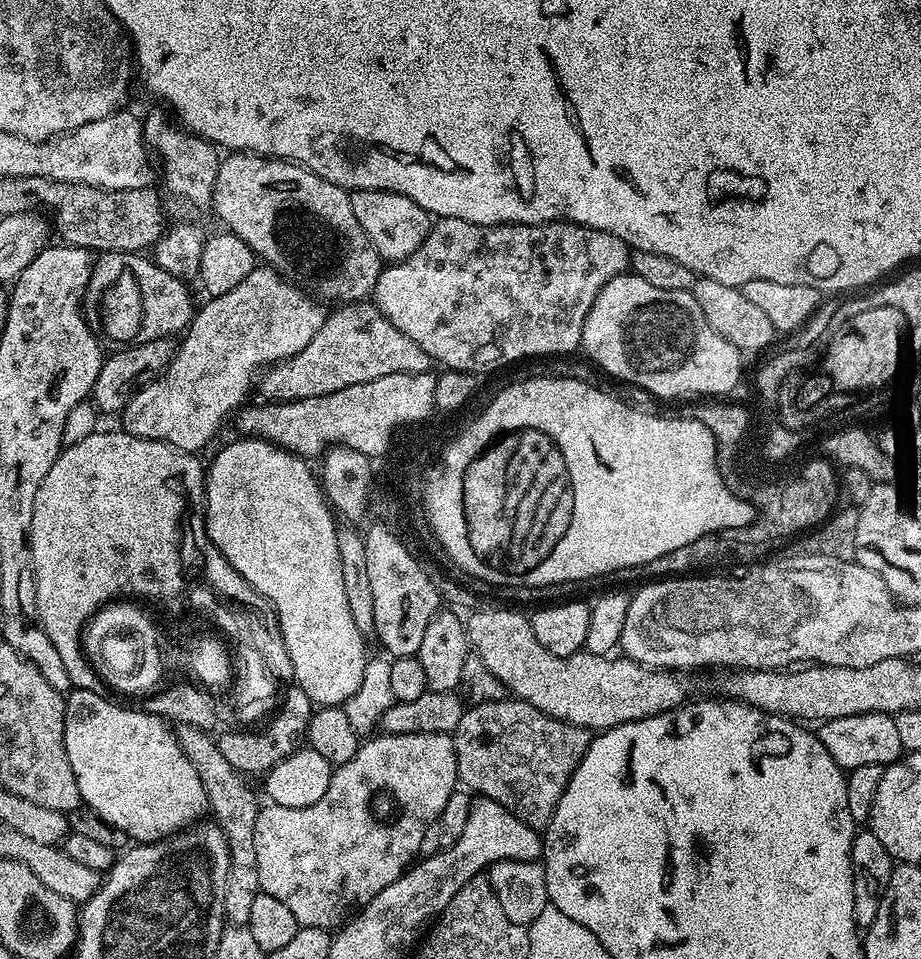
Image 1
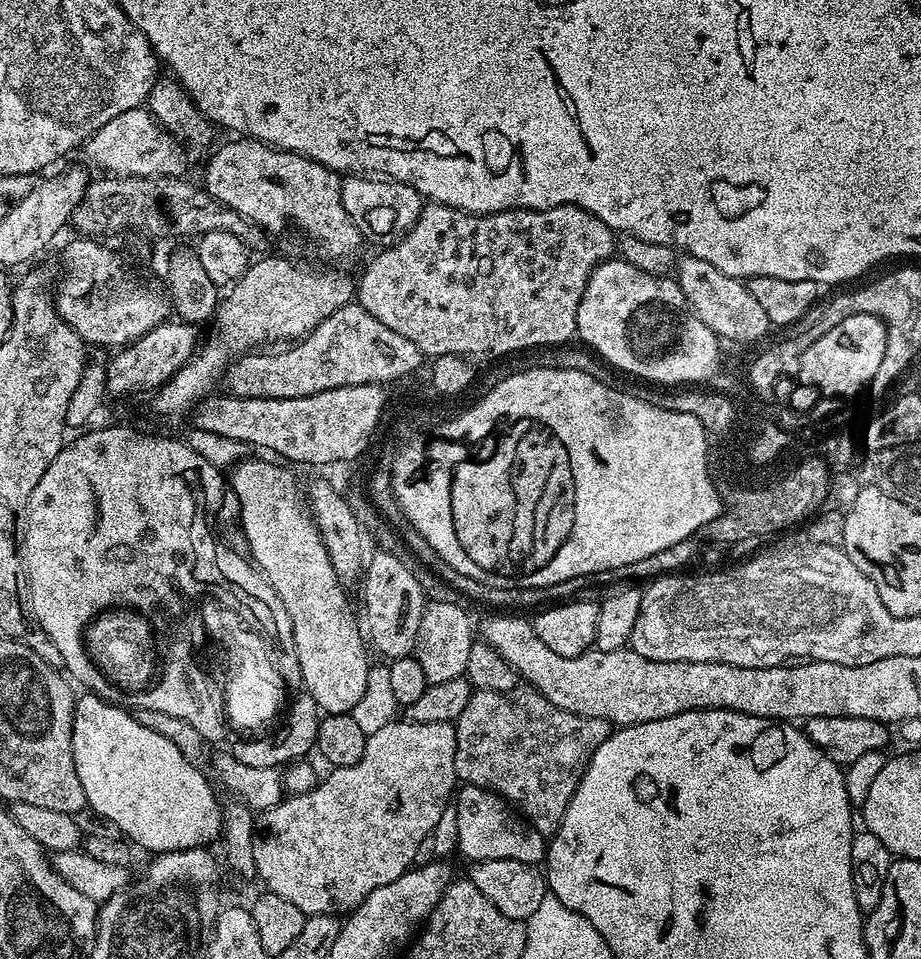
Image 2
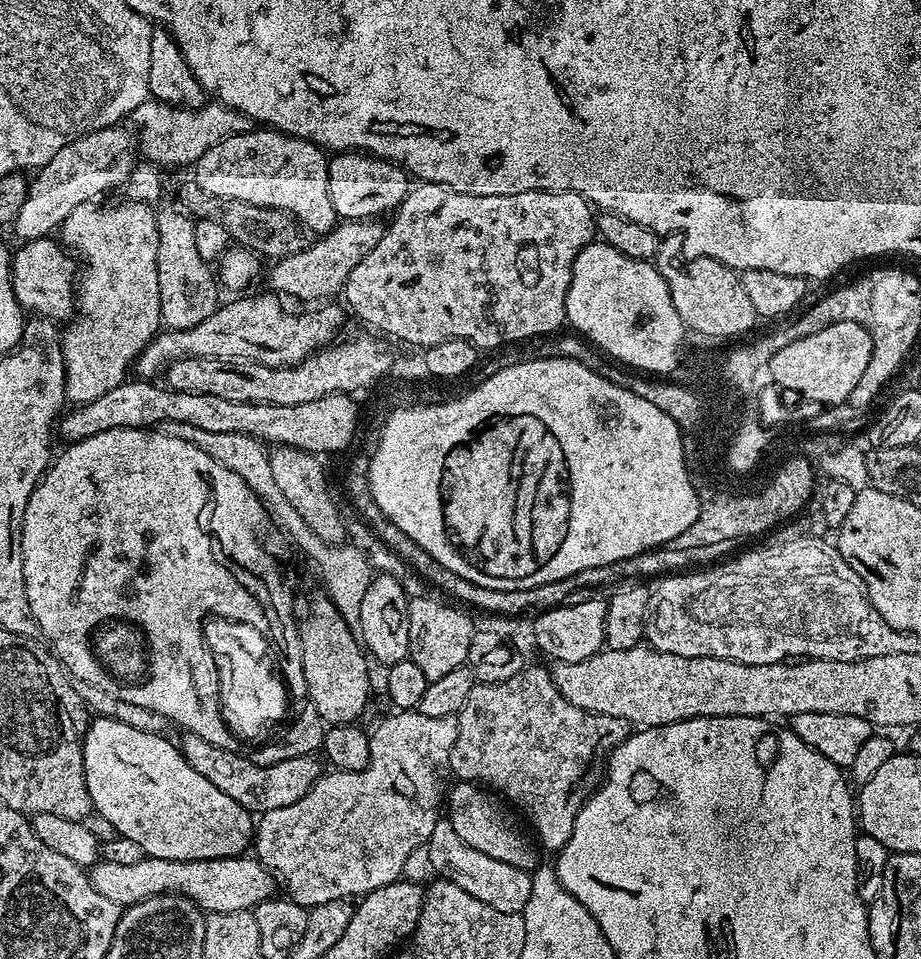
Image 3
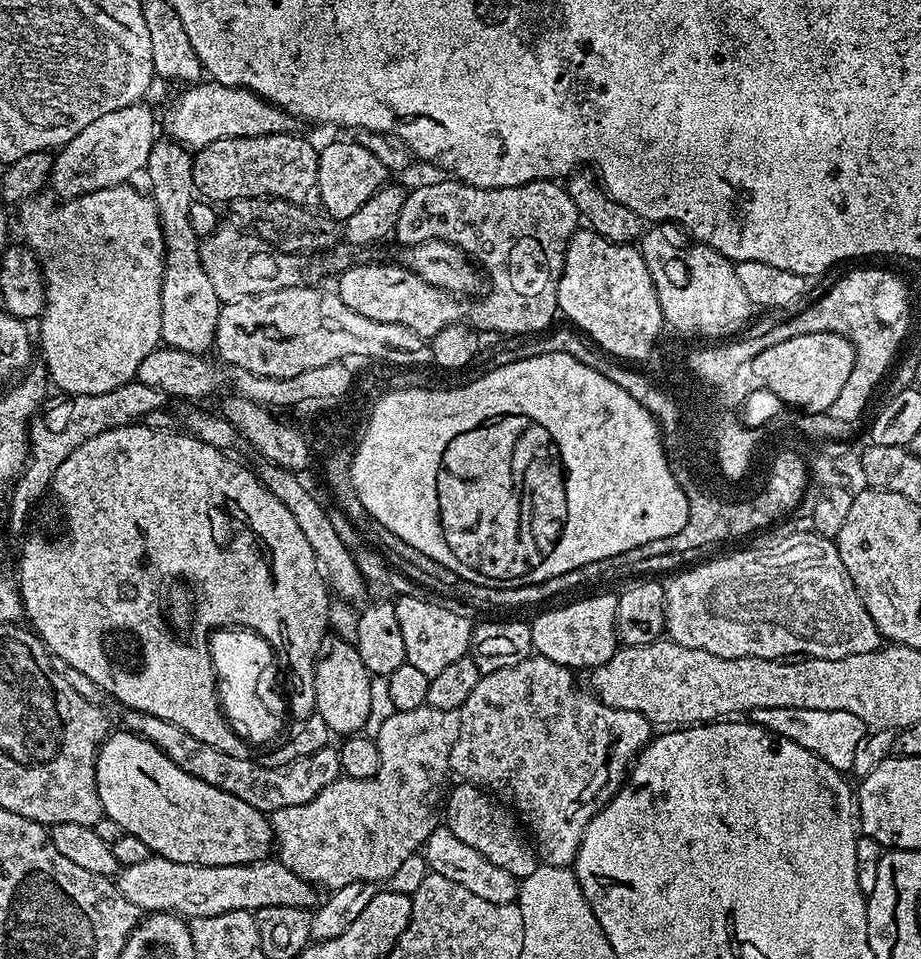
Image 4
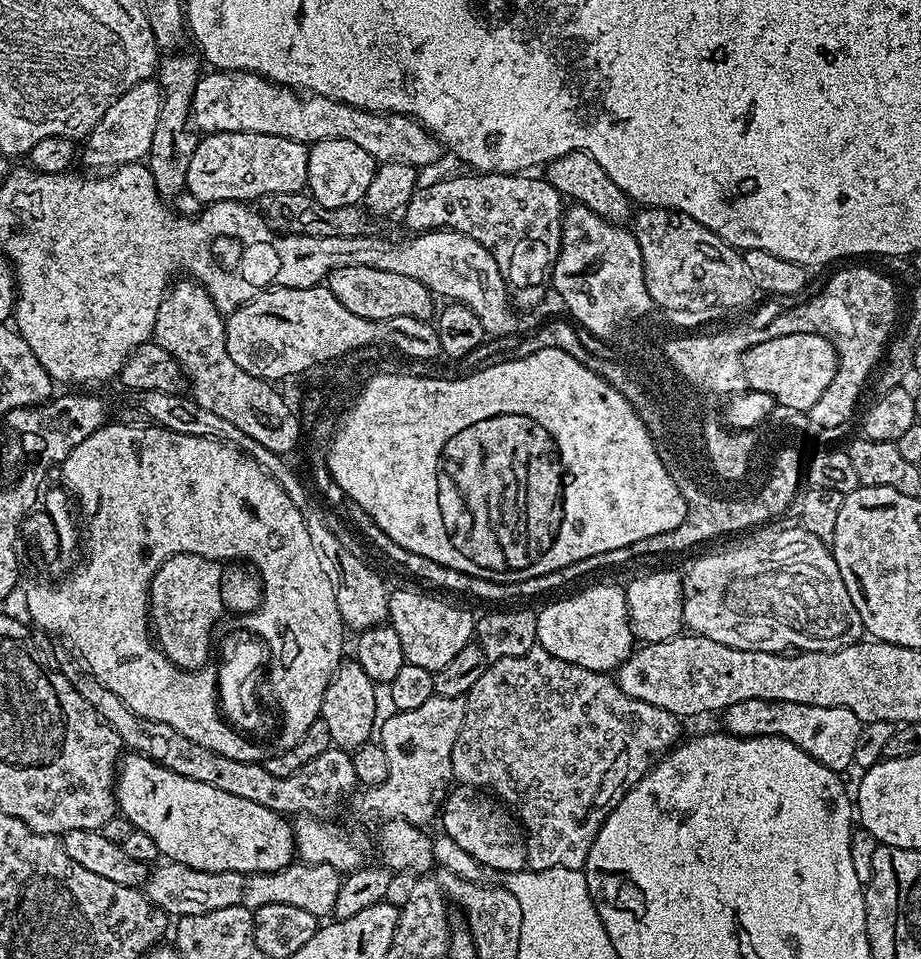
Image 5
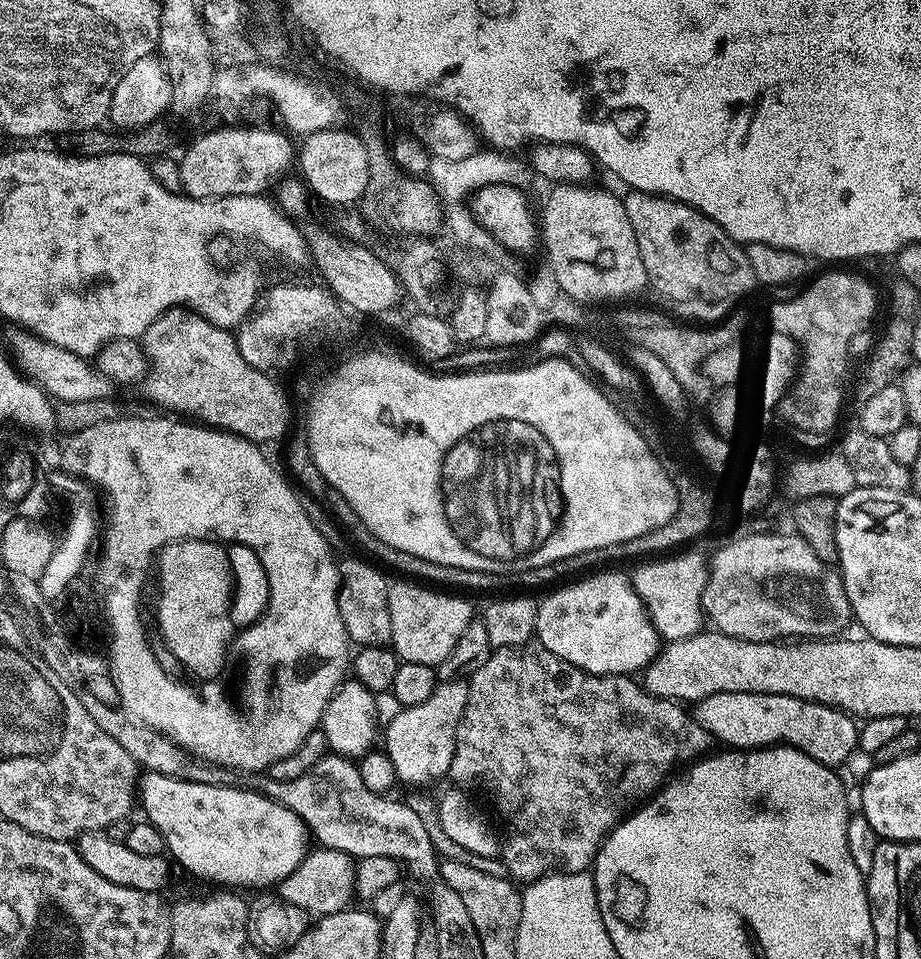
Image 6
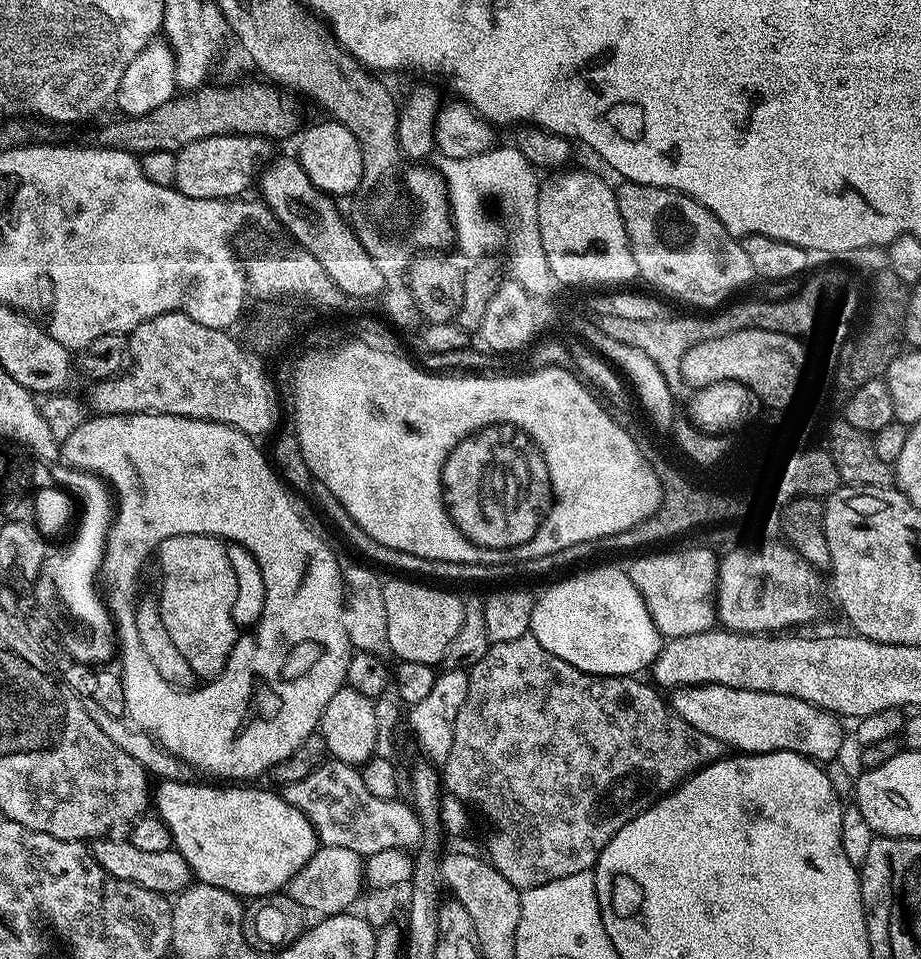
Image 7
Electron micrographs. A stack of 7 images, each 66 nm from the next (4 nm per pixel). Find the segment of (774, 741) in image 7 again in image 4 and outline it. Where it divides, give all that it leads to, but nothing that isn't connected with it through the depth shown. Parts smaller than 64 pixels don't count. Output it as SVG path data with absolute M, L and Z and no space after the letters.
M774 706L755 708L750 714L750 720L782 738L790 738L790 742L798 742L802 750L810 750L810 754L822 758L822 762L834 766L842 774L852 772L858 742L866 737L866 726L862 718L846 710L806 710L798 706Z

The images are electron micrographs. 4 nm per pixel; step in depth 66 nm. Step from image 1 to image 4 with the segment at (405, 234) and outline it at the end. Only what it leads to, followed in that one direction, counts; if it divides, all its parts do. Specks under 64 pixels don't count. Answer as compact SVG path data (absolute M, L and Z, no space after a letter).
M355 139L336 140L325 148L321 147L319 154L319 203L324 204L323 211L327 215L338 221L347 222L389 179L388 169L382 166L382 162L378 162L378 158L374 158L374 154L370 154L370 150L366 150L366 146L362 146Z

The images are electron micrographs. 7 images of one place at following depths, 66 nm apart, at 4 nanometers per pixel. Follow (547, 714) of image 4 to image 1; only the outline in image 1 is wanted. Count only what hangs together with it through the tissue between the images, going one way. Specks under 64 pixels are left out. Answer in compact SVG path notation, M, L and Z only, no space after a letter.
M515 698L473 703L462 714L454 733L456 741L456 775L465 789L506 806L522 822L543 830L552 821L556 804L566 790L568 780L582 762L593 733L567 720L556 720L530 702Z

